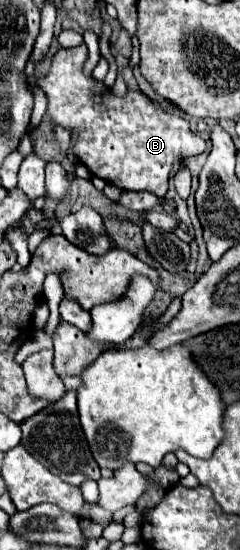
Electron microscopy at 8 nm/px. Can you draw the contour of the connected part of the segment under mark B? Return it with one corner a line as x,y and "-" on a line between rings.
86,44
64,48
54,56
50,74
44,80
36,80
48,96
50,118
54,124
78,132
74,154
94,176
118,186
120,190
152,192
162,198
168,190
168,176
174,158
198,156
204,152
206,142
192,134
190,124
184,118
164,112
140,92
128,90
126,96
118,98
104,82
86,78
82,74
86,56

